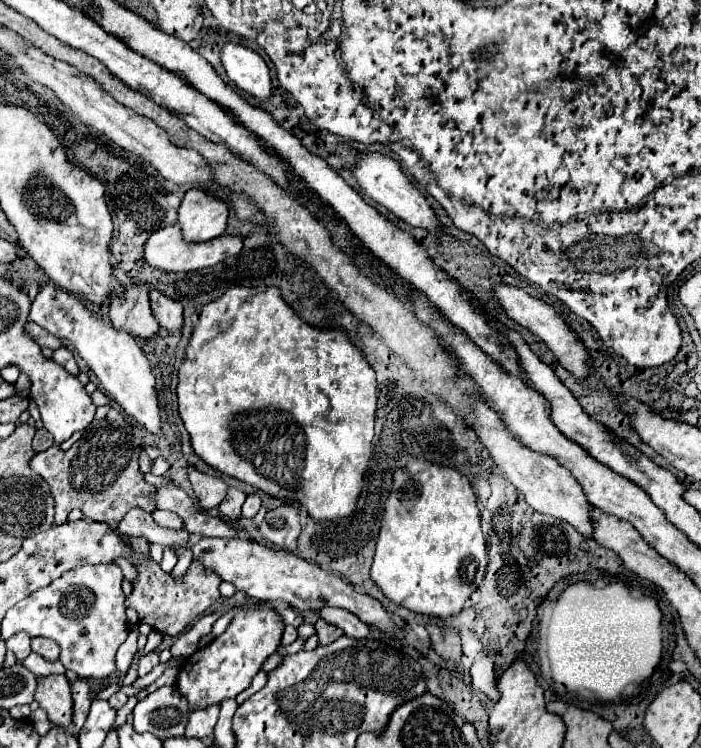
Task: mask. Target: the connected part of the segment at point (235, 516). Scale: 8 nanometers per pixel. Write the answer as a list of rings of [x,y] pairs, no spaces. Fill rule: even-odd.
[[[228,488],[228,494],[224,498],[224,502],[220,504],[218,512],[220,512],[220,518],[224,518],[226,522],[230,524],[236,524],[240,520],[240,508],[246,500],[246,494],[242,490],[236,490],[236,488]]]

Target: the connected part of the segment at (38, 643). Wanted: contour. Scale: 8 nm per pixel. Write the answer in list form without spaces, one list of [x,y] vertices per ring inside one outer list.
[[[42,636],[32,638],[32,650],[34,650],[36,654],[48,658],[48,660],[56,660],[58,654],[60,654],[60,648],[56,646],[56,642],[50,640],[50,638],[42,638]]]

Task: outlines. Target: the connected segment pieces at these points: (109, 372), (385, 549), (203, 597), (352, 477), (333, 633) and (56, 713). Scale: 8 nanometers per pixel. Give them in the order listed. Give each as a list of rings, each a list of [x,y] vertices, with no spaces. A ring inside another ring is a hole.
[[[52,284],[44,286],[38,292],[36,300],[32,302],[28,318],[32,322],[40,324],[50,334],[70,340],[76,346],[78,354],[88,362],[88,366],[100,380],[100,386],[110,396],[114,396],[114,400],[120,404],[120,408],[128,416],[132,416],[136,422],[140,422],[150,434],[154,434],[154,436],[164,434],[158,392],[156,392],[156,376],[152,372],[148,358],[138,348],[138,344],[132,336],[114,330],[110,322],[94,318],[92,312],[84,308],[80,298],[76,298]]]
[[[410,460],[406,468],[394,474],[394,486],[384,508],[374,564],[370,570],[372,580],[380,586],[384,596],[398,606],[446,620],[458,616],[472,592],[478,590],[484,580],[486,564],[488,556],[480,528],[480,510],[470,482],[458,470],[424,460]]]
[[[144,562],[144,566],[138,568],[138,578],[134,582],[132,594],[126,598],[126,606],[132,606],[140,622],[150,624],[154,630],[166,634],[166,636],[178,636],[184,632],[188,626],[194,624],[194,620],[204,614],[218,598],[220,598],[220,582],[222,578],[214,574],[212,570],[200,568],[200,562],[192,562],[188,572],[182,578],[172,578],[170,574],[162,572],[160,564]]]
[[[244,286],[228,288],[218,300],[206,304],[200,312],[200,320],[192,330],[190,344],[186,348],[184,364],[178,372],[178,410],[180,418],[190,434],[190,444],[208,466],[214,470],[228,474],[232,478],[238,478],[264,494],[278,498],[280,502],[298,500],[300,506],[306,508],[306,512],[316,522],[332,522],[336,518],[346,518],[354,512],[356,500],[364,486],[364,472],[368,468],[368,462],[372,458],[372,438],[374,438],[374,418],[376,418],[376,372],[368,366],[362,352],[348,340],[346,332],[342,330],[318,330],[308,326],[304,320],[300,320],[294,310],[280,298],[280,290],[276,288],[264,288],[264,290],[252,290]]]
[[[318,620],[318,622],[314,624],[314,628],[316,628],[316,636],[318,636],[318,640],[320,640],[322,646],[334,642],[336,638],[340,638],[340,636],[344,634],[338,626],[332,626],[332,624],[324,622],[324,620]]]
[[[42,676],[38,678],[36,700],[46,710],[48,720],[60,728],[72,728],[72,692],[66,676]]]

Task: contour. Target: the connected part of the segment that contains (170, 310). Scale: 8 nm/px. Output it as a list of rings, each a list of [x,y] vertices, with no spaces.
[[[150,290],[150,306],[152,306],[152,314],[158,320],[158,324],[168,330],[168,332],[176,332],[182,328],[182,306],[180,302],[172,302],[168,298],[164,298],[164,294],[160,294],[158,290]]]

